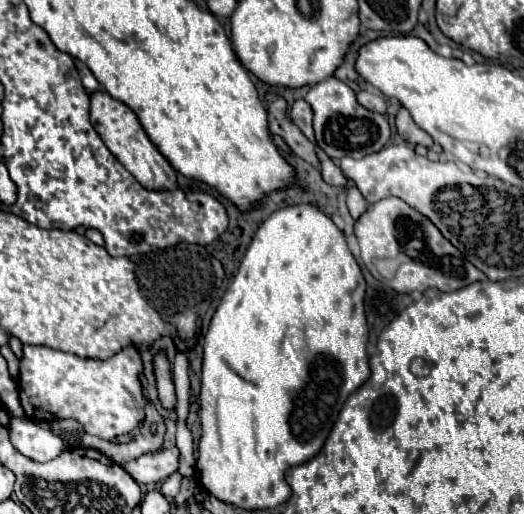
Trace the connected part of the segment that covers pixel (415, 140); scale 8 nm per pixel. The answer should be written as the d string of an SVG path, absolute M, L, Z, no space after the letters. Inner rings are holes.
M400 107L398 115L396 115L396 131L410 145L424 145L424 147L430 149L432 143L434 143L432 137L414 123L414 119L410 117L410 113L404 107Z

